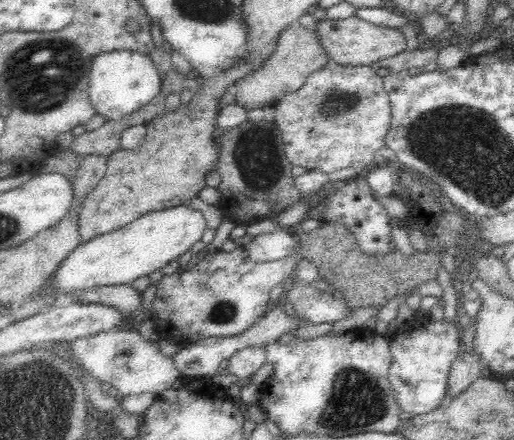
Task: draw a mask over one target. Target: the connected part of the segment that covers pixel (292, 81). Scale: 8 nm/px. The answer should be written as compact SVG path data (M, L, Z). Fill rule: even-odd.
M292 26L287 28L277 40L275 51L266 62L259 64L255 70L245 74L244 78L237 80L232 86L237 87L234 103L243 106L251 112L258 108L274 103L287 94L296 92L304 86L307 78L316 70L321 70L330 64L326 51L320 46L315 30Z

